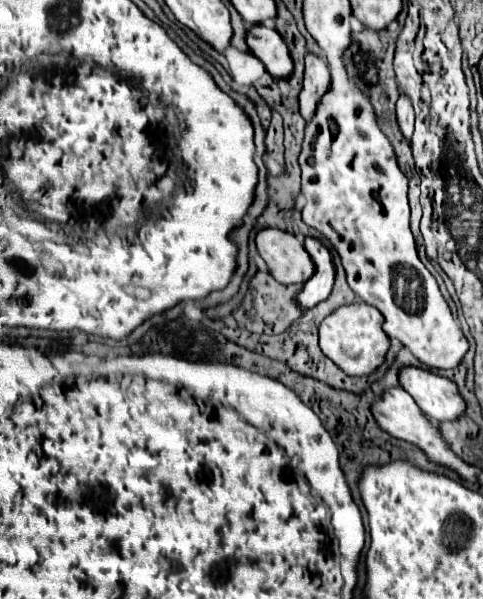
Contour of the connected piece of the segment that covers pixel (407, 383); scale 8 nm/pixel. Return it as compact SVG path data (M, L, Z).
M404 366L398 372L398 380L400 386L416 400L420 410L432 414L440 422L456 420L466 410L466 404L458 394L458 386L430 370Z

